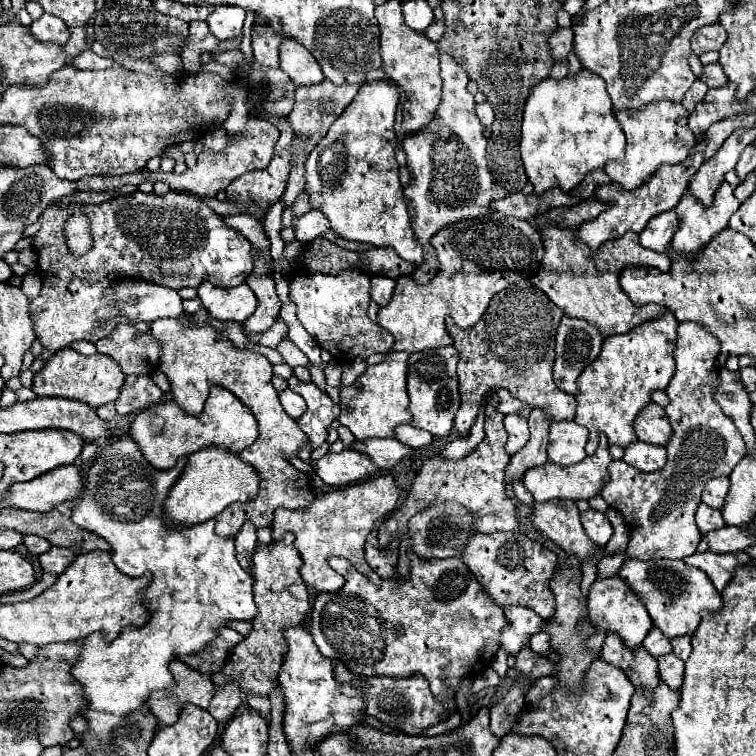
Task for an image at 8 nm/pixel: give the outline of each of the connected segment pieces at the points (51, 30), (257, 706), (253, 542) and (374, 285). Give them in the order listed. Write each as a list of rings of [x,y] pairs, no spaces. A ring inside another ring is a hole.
[[[43,13],[41,19],[33,21],[31,23],[31,35],[37,39],[37,41],[43,41],[43,43],[55,43],[55,45],[65,45],[67,43],[67,37],[71,35],[65,21],[55,17],[55,15],[47,15]]]
[[[253,695],[253,697],[247,699],[247,703],[249,703],[249,707],[251,707],[253,711],[259,711],[259,715],[265,717],[265,721],[271,719],[271,709],[269,709],[271,703],[269,703],[267,697],[257,697],[257,695]]]
[[[245,521],[241,531],[235,535],[235,547],[237,547],[237,561],[239,565],[253,575],[253,569],[251,569],[251,557],[255,555],[255,549],[257,549],[257,533],[255,533],[255,525]]]
[[[371,277],[371,301],[375,301],[379,307],[385,307],[391,301],[395,289],[395,281],[389,277]]]

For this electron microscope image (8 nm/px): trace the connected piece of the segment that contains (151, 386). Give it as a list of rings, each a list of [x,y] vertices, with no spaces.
[[[131,375],[125,379],[125,385],[119,389],[119,397],[115,401],[117,413],[127,415],[127,413],[137,413],[147,409],[149,405],[159,403],[161,399],[161,389],[153,383],[151,377],[147,375]]]

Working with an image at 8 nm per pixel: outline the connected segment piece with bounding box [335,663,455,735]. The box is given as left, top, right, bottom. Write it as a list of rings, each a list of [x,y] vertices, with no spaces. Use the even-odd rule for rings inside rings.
[[[337,663],[335,665],[335,679],[341,683],[341,691],[345,695],[363,695],[367,701],[367,713],[371,717],[377,717],[379,721],[401,729],[405,735],[421,735],[423,729],[437,725],[445,715],[455,711],[455,701],[447,699],[443,703],[437,703],[429,691],[429,683],[423,675],[407,677],[407,679],[397,679],[397,677],[357,677],[351,675],[345,665]],[[351,681],[361,681],[361,685],[353,685]]]

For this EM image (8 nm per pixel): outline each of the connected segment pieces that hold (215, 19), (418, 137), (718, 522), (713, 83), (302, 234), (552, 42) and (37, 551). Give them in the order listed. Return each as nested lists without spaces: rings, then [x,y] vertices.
[[[217,5],[215,11],[207,17],[207,23],[211,33],[219,41],[225,41],[239,37],[243,19],[245,19],[245,9],[239,9],[237,5]]]
[[[441,53],[441,79],[443,97],[433,121],[403,141],[407,167],[411,171],[411,181],[403,191],[407,205],[411,207],[413,233],[417,243],[423,247],[425,257],[423,265],[411,274],[417,285],[429,283],[439,269],[435,249],[429,243],[431,237],[451,223],[483,217],[489,211],[491,201],[503,199],[507,195],[507,191],[495,183],[487,167],[487,139],[483,135],[483,125],[475,113],[475,99],[465,89],[469,77],[465,69],[459,67],[457,61],[447,53]]]
[[[703,503],[697,507],[697,527],[699,527],[699,531],[703,535],[713,531],[713,529],[721,529],[723,525],[725,525],[725,521],[721,517],[721,511],[711,509],[711,507],[703,505]]]
[[[713,63],[713,65],[705,65],[703,67],[703,81],[709,85],[709,87],[723,87],[729,83],[727,75],[723,73],[723,67],[719,63]]]
[[[311,209],[309,213],[305,213],[295,221],[295,237],[297,241],[303,241],[303,243],[311,243],[327,229],[329,229],[329,223],[323,217],[323,213],[317,209]]]
[[[557,29],[557,33],[553,33],[549,39],[549,47],[555,61],[567,59],[573,49],[573,29]]]
[[[25,535],[23,543],[33,555],[41,555],[41,553],[47,553],[51,549],[51,543],[41,539],[41,537],[37,537],[37,535]]]

